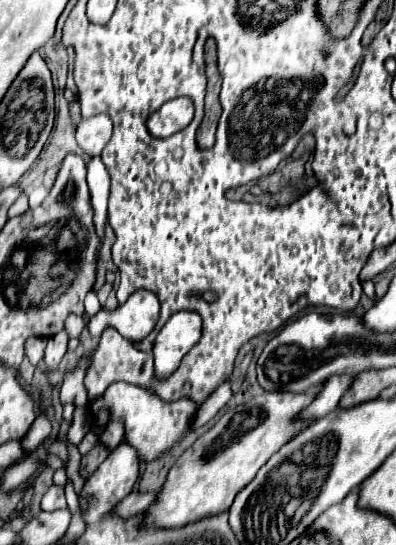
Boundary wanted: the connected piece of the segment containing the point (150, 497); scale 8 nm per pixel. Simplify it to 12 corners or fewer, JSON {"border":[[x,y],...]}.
{"border":[[133,492],[119,502],[121,518],[145,512],[155,502],[153,492]]}

